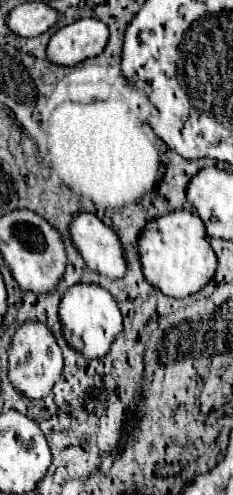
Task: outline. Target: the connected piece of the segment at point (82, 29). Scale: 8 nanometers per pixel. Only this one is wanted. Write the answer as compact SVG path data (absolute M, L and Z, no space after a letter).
M80 18L60 28L48 44L48 58L60 66L74 66L98 56L108 42L108 26L98 18Z

